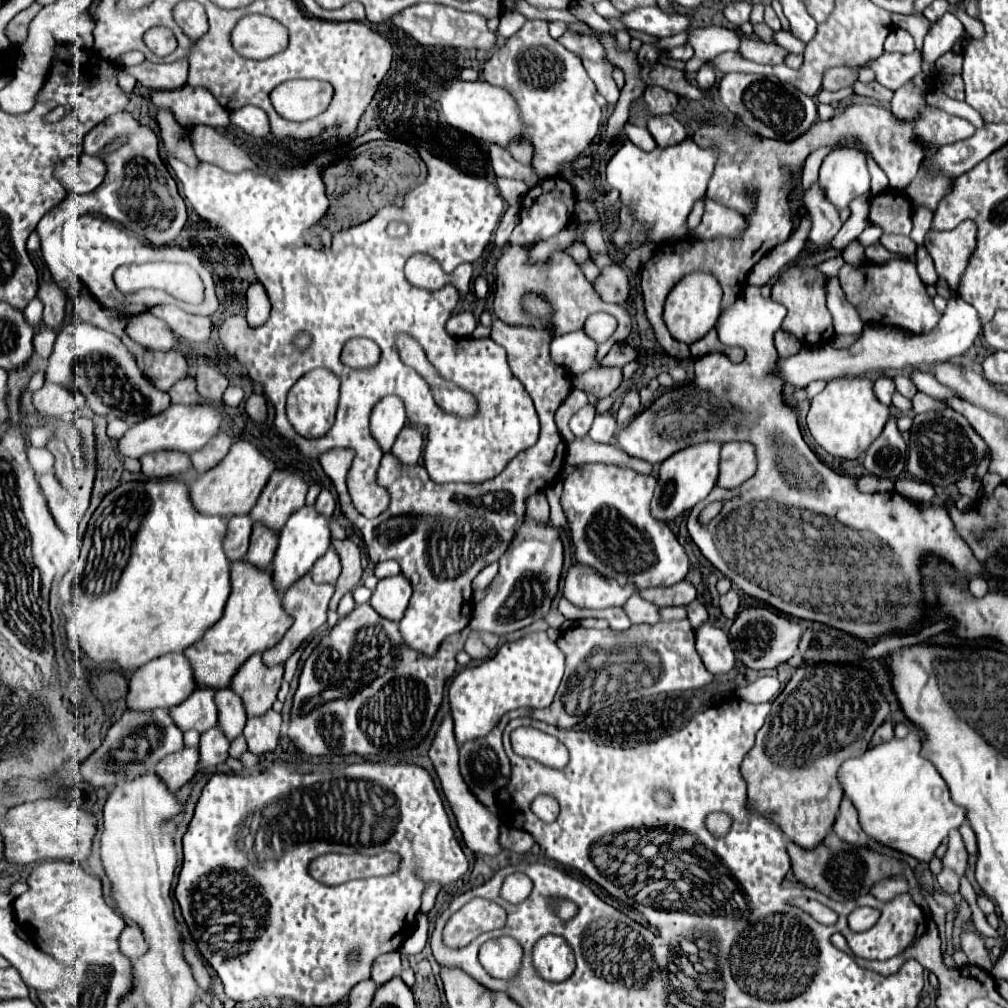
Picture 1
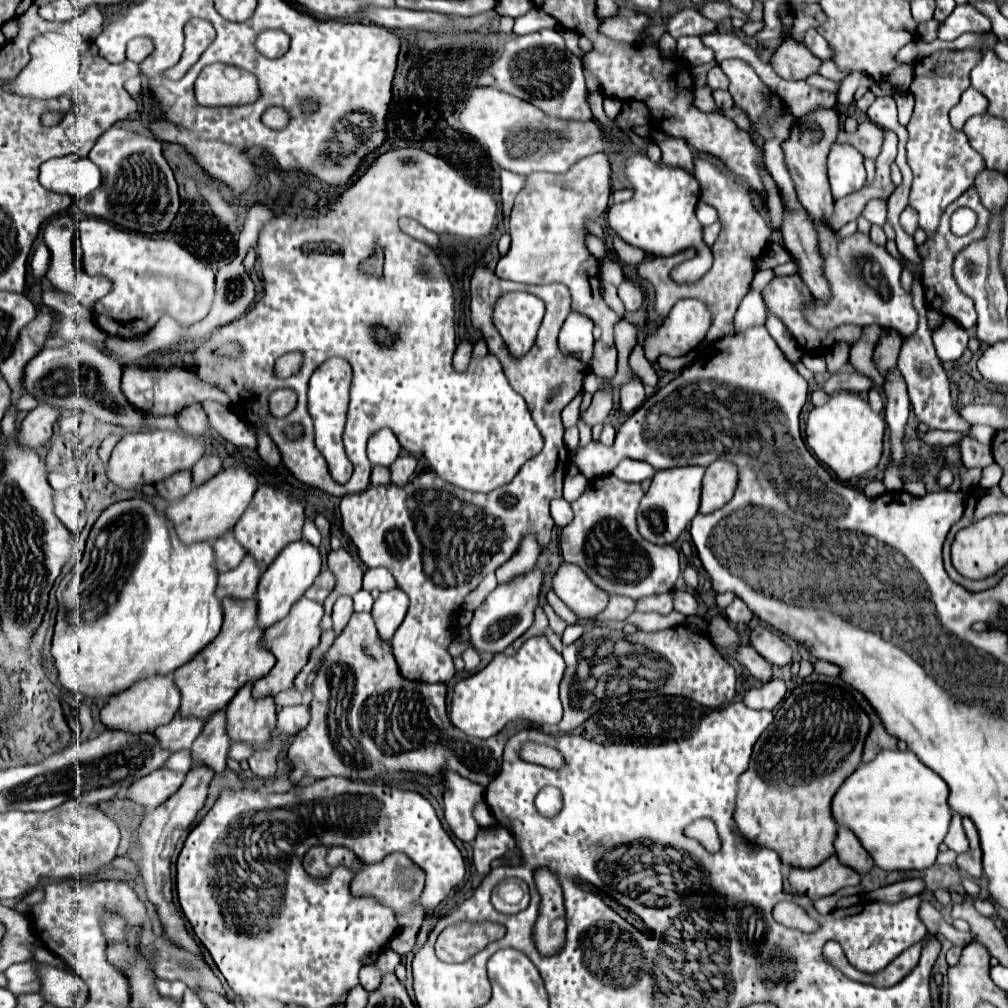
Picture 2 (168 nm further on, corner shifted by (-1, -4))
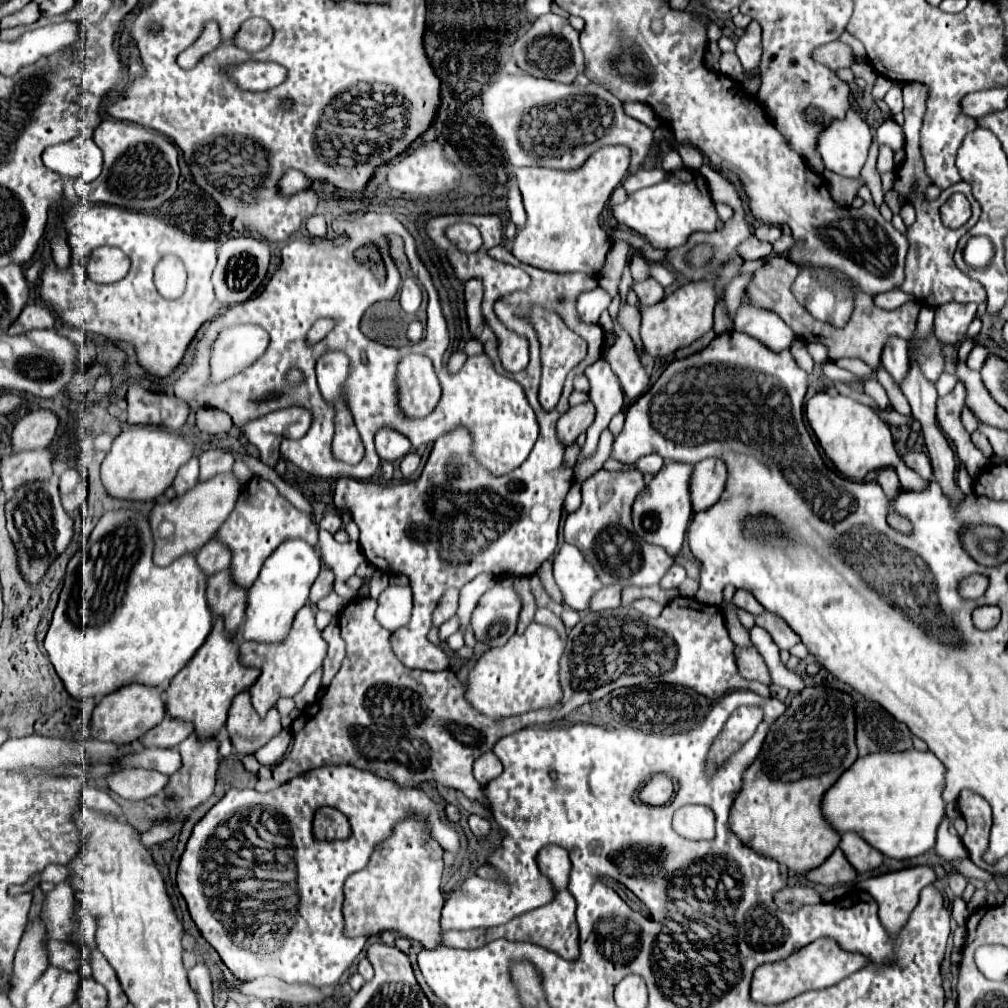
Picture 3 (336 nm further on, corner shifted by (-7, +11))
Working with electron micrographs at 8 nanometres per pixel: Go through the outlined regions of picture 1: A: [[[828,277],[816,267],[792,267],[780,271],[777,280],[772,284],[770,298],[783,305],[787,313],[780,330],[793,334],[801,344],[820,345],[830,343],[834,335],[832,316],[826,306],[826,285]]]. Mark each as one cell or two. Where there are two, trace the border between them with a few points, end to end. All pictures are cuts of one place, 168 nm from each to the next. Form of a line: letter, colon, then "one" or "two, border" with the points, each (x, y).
A: one

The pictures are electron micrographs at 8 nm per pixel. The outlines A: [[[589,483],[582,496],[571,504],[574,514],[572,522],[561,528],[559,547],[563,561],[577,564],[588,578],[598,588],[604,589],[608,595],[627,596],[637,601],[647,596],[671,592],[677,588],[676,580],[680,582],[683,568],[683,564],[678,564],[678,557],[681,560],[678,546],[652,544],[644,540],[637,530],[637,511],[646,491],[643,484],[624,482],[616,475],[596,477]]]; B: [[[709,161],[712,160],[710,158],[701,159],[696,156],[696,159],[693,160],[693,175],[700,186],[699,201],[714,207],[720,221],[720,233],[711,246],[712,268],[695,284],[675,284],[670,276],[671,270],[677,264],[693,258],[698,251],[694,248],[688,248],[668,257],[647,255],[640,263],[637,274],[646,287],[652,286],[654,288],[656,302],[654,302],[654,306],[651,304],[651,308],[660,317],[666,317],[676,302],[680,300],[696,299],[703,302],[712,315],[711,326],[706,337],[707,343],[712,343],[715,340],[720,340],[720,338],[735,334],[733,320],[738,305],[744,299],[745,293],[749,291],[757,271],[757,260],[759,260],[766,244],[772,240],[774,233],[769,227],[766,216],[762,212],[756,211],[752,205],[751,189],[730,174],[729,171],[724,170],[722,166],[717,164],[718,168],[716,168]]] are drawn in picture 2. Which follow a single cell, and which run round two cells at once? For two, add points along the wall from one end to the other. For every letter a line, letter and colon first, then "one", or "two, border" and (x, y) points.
A: one
B: one

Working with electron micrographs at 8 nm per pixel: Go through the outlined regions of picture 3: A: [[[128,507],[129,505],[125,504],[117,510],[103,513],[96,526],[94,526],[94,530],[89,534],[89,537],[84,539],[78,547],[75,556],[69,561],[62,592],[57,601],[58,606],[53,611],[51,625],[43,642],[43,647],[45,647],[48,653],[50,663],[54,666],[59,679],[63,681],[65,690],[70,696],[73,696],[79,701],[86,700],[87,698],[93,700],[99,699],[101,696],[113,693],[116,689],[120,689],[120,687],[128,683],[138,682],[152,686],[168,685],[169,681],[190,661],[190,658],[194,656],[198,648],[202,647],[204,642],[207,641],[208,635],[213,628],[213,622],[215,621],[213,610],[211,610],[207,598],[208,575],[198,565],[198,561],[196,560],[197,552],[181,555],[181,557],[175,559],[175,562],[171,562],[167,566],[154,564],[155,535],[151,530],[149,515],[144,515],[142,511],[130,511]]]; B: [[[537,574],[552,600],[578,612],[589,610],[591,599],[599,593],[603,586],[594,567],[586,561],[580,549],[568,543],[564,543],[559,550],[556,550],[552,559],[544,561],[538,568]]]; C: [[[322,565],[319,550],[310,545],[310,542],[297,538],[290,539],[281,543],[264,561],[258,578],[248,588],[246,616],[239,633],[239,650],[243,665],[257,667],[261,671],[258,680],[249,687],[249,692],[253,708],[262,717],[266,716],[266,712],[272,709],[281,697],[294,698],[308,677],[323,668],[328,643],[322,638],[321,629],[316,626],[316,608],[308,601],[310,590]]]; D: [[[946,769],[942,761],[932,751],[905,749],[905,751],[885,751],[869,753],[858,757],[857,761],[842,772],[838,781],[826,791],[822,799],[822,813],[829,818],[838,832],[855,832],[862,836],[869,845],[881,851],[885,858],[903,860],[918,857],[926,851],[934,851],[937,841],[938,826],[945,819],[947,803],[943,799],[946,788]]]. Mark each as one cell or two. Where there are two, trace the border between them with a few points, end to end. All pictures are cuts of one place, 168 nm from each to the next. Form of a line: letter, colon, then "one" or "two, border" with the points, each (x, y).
A: one
B: two, border (552, 559), (553, 578), (562, 594), (563, 603)
C: two, border (308, 604), (306, 603), (293, 616), (286, 636), (280, 641), (241, 641)
D: one

